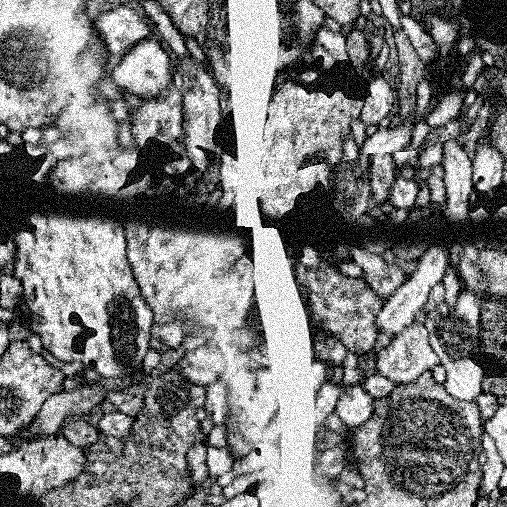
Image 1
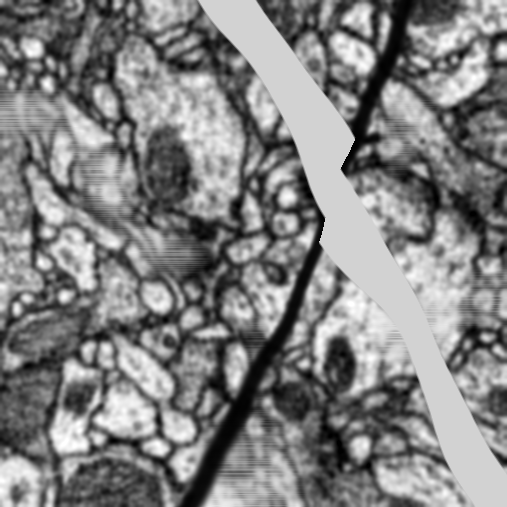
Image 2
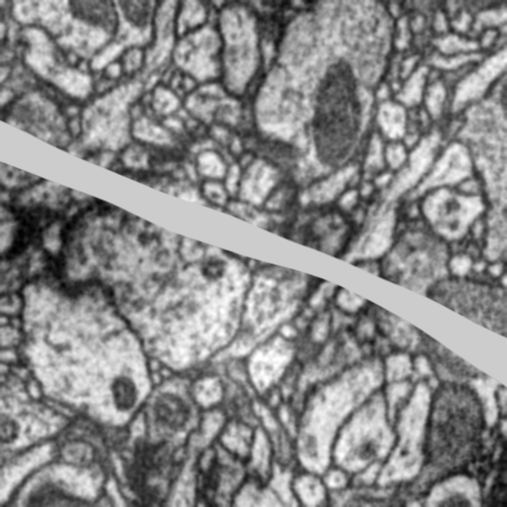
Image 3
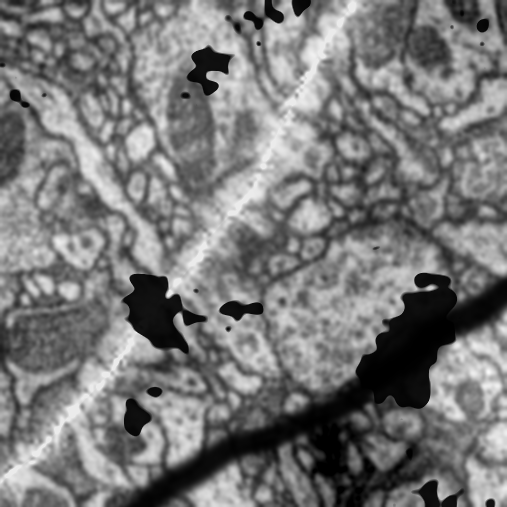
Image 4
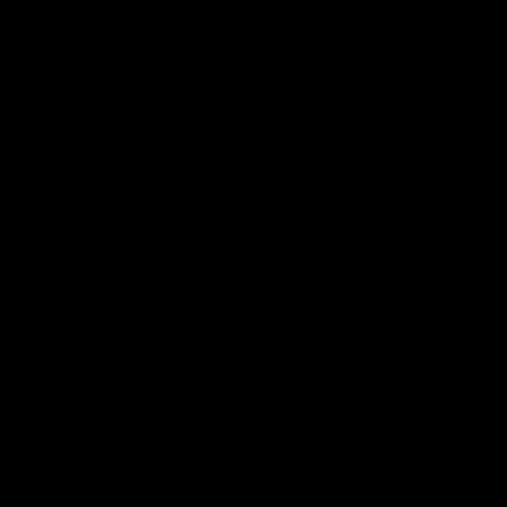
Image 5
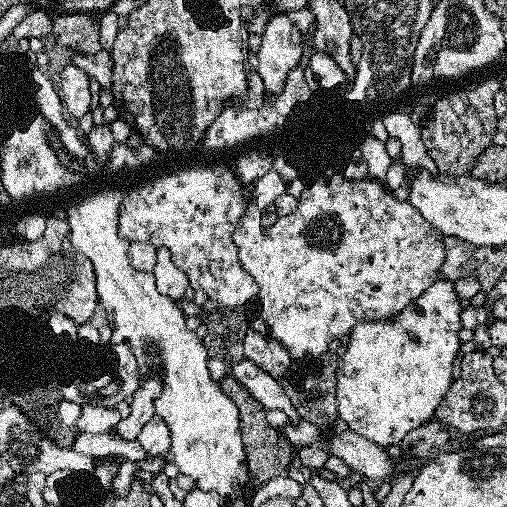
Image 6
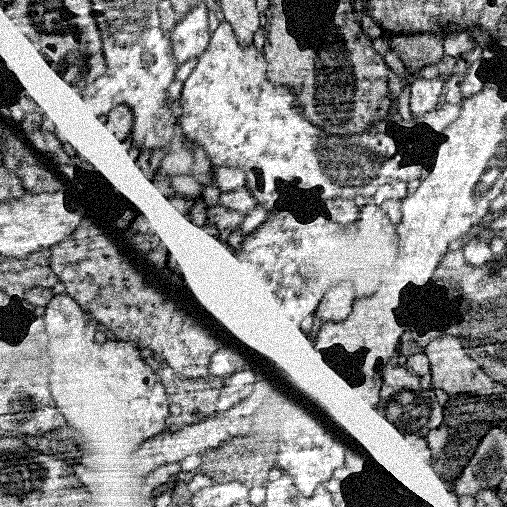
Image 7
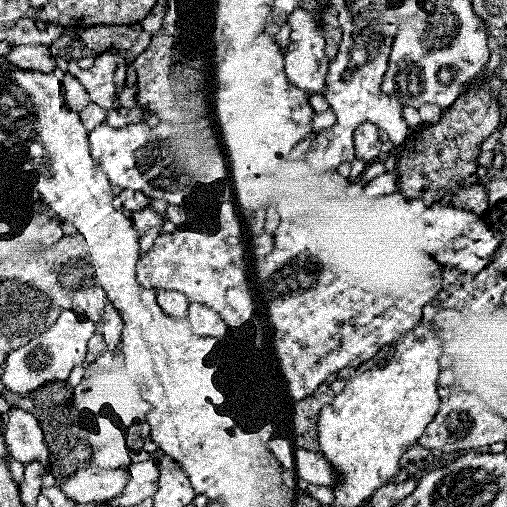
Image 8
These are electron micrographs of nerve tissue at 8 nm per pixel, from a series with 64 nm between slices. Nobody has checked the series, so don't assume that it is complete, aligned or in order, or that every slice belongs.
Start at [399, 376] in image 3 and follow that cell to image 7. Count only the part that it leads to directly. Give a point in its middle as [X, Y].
[418, 364]

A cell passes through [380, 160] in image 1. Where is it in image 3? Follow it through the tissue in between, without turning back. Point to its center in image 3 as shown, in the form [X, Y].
[374, 163]

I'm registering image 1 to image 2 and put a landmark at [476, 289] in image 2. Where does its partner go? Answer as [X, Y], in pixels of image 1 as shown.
[20, 279]

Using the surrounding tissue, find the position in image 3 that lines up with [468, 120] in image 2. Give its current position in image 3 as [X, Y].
[53, 121]

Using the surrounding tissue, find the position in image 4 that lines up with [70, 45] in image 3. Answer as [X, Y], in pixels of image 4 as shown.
[455, 95]

